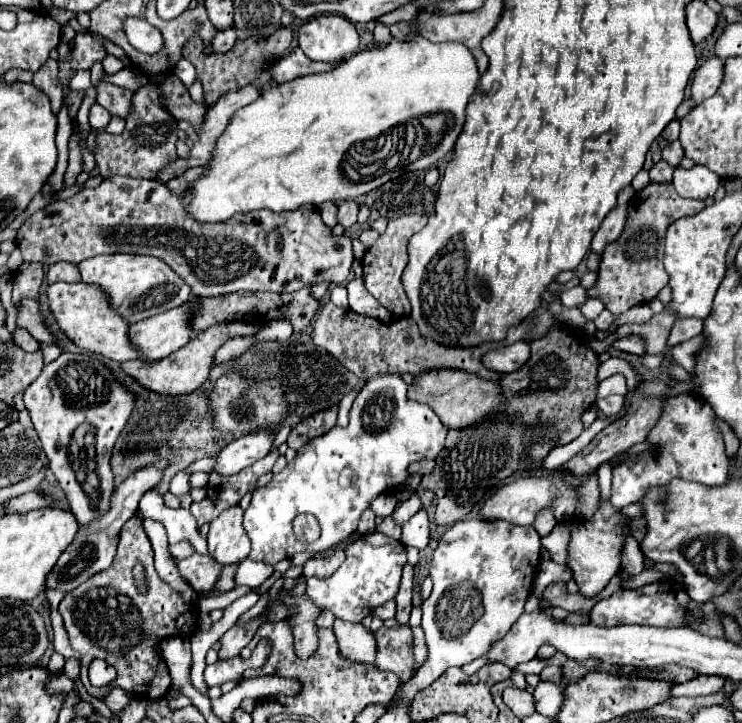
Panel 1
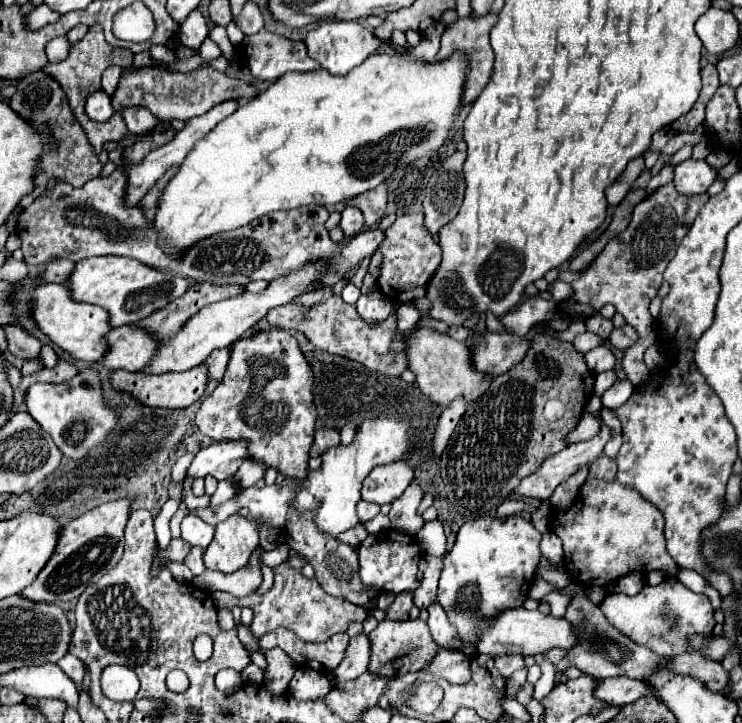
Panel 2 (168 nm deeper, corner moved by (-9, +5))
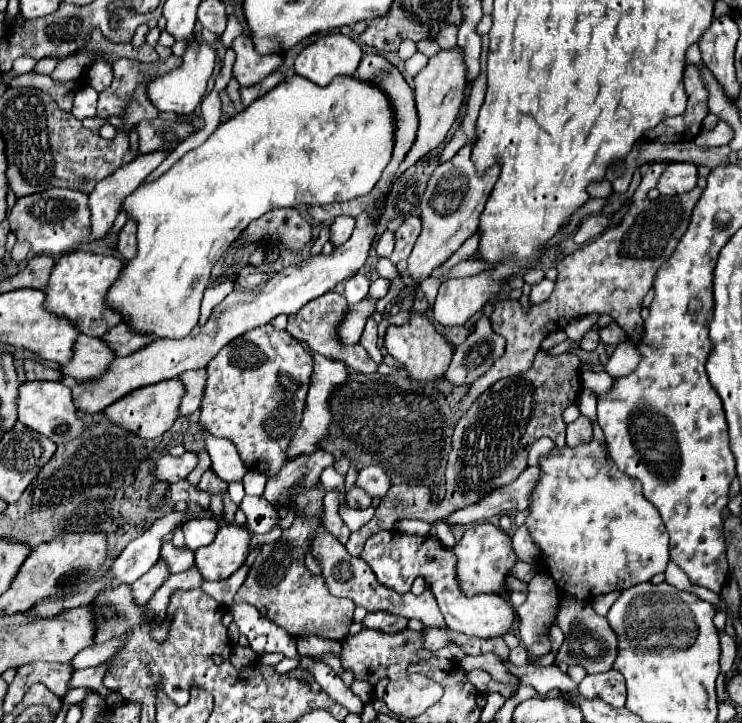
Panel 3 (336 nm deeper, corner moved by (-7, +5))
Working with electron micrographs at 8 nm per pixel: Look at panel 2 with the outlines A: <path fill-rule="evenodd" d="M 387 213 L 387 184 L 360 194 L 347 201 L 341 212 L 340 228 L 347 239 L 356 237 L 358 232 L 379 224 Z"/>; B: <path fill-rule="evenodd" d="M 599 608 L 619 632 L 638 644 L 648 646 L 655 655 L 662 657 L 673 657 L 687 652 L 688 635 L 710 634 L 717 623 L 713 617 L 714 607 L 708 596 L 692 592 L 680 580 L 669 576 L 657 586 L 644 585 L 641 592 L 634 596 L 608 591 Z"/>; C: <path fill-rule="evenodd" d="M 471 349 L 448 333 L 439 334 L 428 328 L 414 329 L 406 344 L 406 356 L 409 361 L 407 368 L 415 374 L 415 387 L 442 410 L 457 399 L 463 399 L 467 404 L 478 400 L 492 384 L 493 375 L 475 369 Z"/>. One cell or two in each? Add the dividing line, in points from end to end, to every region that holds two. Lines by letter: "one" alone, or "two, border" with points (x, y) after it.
A: two, border (347, 205), (354, 205), (361, 211), (366, 227)
B: one
C: one

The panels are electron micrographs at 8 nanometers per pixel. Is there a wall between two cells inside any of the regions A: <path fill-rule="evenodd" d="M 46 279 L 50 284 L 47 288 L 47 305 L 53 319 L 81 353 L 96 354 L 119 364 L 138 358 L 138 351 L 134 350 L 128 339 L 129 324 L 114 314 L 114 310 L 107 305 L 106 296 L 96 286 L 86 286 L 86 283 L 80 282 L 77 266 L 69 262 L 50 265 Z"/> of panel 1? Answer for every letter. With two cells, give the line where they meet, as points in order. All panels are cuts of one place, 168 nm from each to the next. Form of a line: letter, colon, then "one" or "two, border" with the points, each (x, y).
A: two, border (79, 282), (57, 281), (50, 284)

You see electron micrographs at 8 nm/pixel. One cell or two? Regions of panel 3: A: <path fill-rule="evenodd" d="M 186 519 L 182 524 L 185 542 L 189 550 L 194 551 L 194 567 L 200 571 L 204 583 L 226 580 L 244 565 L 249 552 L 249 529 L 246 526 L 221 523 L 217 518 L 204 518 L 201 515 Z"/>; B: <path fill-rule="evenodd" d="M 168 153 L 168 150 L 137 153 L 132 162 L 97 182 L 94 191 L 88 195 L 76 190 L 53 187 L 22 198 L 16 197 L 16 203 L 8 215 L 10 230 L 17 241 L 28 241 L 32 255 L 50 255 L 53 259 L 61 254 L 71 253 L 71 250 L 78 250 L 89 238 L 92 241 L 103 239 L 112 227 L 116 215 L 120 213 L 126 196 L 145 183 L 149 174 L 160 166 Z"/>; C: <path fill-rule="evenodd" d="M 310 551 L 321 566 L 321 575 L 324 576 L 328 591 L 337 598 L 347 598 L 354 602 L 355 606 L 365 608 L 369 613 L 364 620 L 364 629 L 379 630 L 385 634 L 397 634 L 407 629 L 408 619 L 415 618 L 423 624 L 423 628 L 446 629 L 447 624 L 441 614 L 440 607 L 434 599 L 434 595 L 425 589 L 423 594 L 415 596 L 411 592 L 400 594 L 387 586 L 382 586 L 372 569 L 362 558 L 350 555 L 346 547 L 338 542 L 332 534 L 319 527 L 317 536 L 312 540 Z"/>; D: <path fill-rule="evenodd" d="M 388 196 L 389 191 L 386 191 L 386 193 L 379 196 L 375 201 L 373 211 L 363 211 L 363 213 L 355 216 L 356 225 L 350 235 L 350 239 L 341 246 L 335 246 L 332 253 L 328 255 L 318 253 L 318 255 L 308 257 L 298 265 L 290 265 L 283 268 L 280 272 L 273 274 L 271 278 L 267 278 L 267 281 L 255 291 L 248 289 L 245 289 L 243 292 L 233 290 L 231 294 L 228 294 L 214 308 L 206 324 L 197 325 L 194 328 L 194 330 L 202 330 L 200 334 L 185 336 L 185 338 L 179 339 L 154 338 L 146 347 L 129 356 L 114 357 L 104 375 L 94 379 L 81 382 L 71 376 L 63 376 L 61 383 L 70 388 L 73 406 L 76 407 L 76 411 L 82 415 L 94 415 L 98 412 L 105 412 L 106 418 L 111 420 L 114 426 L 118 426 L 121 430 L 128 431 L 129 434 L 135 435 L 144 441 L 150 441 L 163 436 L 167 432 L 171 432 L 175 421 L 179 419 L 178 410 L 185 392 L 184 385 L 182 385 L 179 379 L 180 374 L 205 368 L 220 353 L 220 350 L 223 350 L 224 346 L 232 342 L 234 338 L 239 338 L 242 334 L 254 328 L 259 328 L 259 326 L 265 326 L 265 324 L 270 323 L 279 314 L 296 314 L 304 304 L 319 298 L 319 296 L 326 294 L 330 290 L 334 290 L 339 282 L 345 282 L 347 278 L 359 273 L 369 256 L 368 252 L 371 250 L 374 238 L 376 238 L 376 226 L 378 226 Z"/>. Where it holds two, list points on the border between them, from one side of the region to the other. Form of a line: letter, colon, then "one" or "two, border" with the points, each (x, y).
A: two, border (220, 522), (213, 540), (208, 545), (203, 545), (194, 551)
B: two, border (88, 195), (87, 208), (90, 211), (90, 237)
C: two, border (369, 612), (385, 611), (407, 619)
D: two, border (178, 378), (172, 377), (133, 389), (108, 405), (103, 411)

